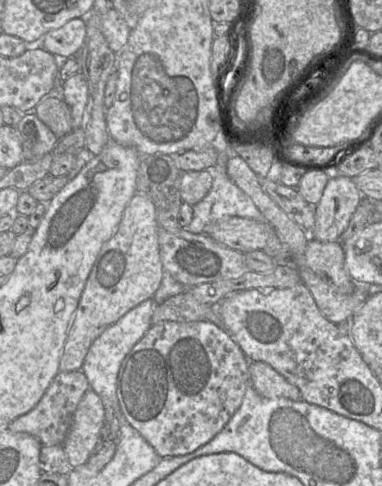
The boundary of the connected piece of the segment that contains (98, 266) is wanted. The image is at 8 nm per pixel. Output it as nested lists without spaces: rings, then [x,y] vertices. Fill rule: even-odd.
[[[136,193],[126,206],[117,230],[103,245],[92,267],[68,328],[59,371],[81,370],[92,342],[129,310],[153,298],[164,273],[155,205],[149,196]]]

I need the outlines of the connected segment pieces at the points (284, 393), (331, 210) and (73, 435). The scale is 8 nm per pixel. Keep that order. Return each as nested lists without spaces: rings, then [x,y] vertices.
[[[249,361],[249,384],[265,398],[302,400],[300,390],[263,361]]]
[[[332,175],[315,205],[315,224],[310,237],[321,242],[340,241],[362,201],[353,178]]]
[[[92,389],[87,390],[74,412],[70,430],[62,445],[73,468],[86,464],[100,441],[104,417],[105,406],[101,398]]]

